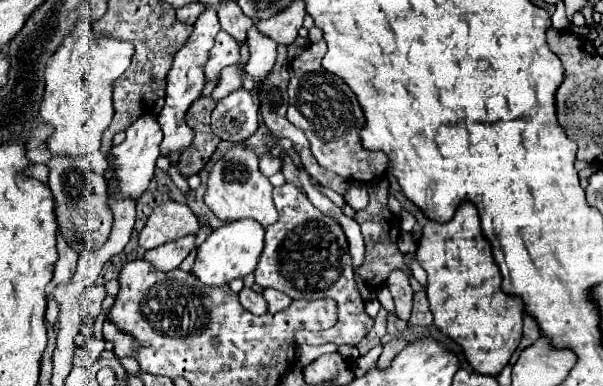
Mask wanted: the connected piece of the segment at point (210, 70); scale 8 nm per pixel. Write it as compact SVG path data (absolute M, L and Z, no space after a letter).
M220 31L216 35L214 47L210 49L208 63L204 65L206 83L218 83L222 69L228 65L234 65L238 59L240 59L240 47L236 45L236 41L230 35Z

